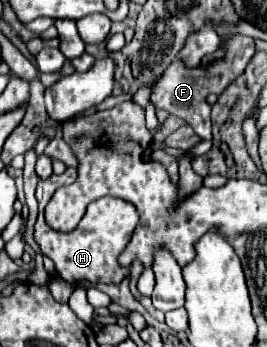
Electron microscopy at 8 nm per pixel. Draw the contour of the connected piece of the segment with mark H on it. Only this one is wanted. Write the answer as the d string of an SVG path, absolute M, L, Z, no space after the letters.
M71 167L63 175L51 175L47 181L43 181L43 197L39 201L39 219L35 223L35 241L39 243L41 253L55 263L57 275L63 277L65 281L71 281L75 285L83 279L93 281L93 283L121 283L129 275L129 271L125 267L119 267L117 257L127 247L127 243L133 235L133 229L137 227L137 221L139 221L139 215L131 203L127 203L123 199L115 199L115 197L101 197L99 201L89 203L83 219L71 233L53 231L45 223L43 209L49 203L55 189L74 183L77 175L77 169Z

